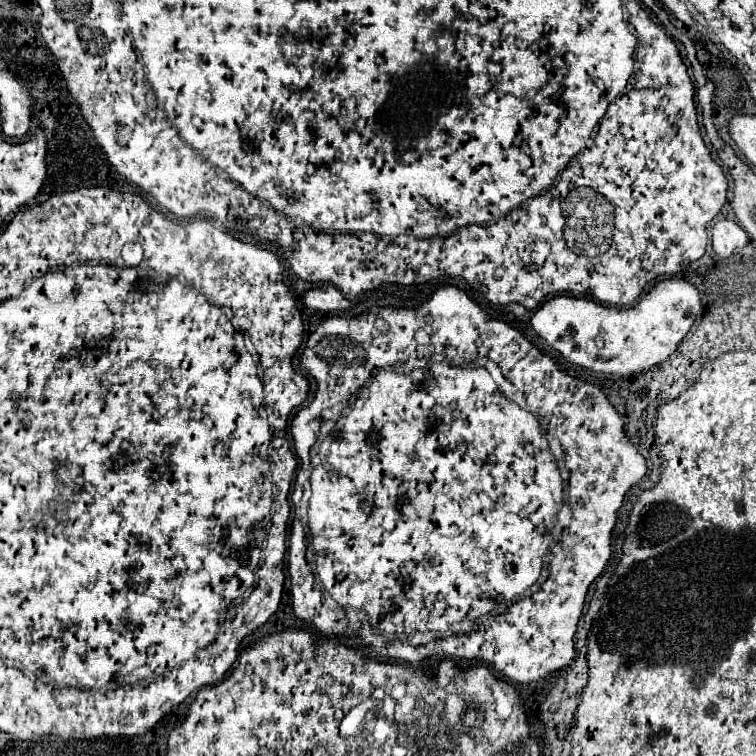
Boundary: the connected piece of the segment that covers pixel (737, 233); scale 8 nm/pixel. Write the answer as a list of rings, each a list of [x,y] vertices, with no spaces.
[[[719,220],[713,230],[713,250],[719,258],[739,254],[747,244],[747,232],[733,220]]]

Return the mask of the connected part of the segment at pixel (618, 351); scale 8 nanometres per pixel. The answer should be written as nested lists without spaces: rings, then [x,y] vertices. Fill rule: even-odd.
[[[663,280],[633,308],[611,308],[587,298],[553,296],[533,314],[531,326],[569,362],[595,372],[631,376],[665,362],[701,312],[703,306],[695,286],[685,280]]]

